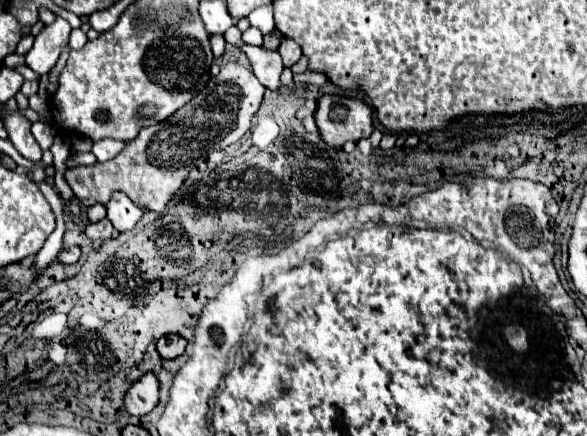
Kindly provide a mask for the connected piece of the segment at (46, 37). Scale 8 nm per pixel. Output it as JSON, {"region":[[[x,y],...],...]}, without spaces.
{"region":[[[57,18],[51,26],[45,26],[35,42],[33,48],[29,50],[29,54],[25,56],[25,64],[39,76],[49,74],[49,70],[55,66],[61,46],[65,46],[69,42],[71,26],[67,20]]]}

